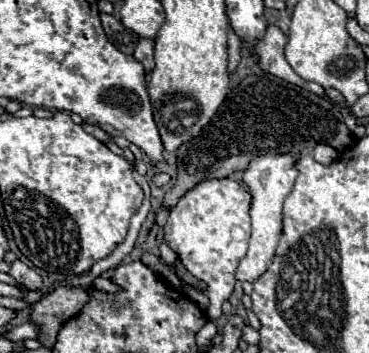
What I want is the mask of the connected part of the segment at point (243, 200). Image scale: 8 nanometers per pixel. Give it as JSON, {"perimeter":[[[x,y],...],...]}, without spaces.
{"perimeter":[[[232,178],[206,180],[186,192],[180,202],[170,210],[164,226],[164,240],[180,256],[188,272],[208,284],[208,318],[216,320],[222,316],[222,302],[230,298],[234,290],[234,272],[238,258],[248,250],[250,240],[250,192]]]}

